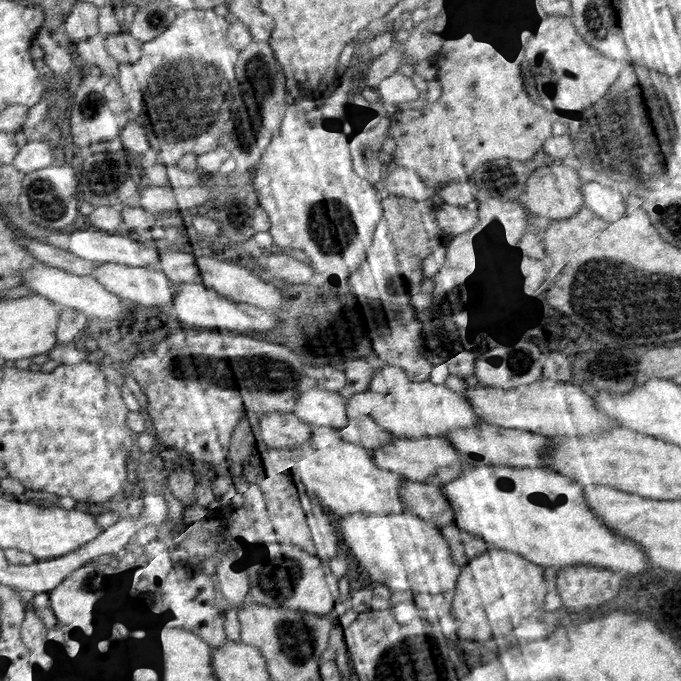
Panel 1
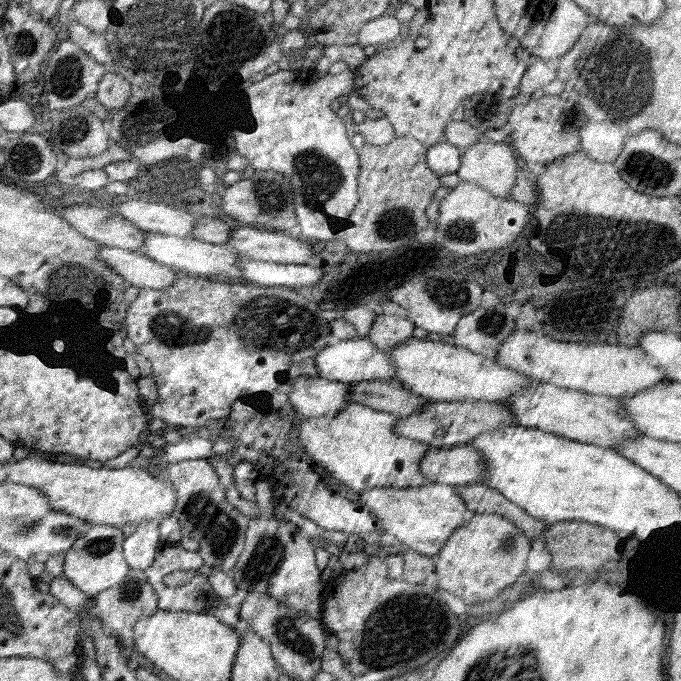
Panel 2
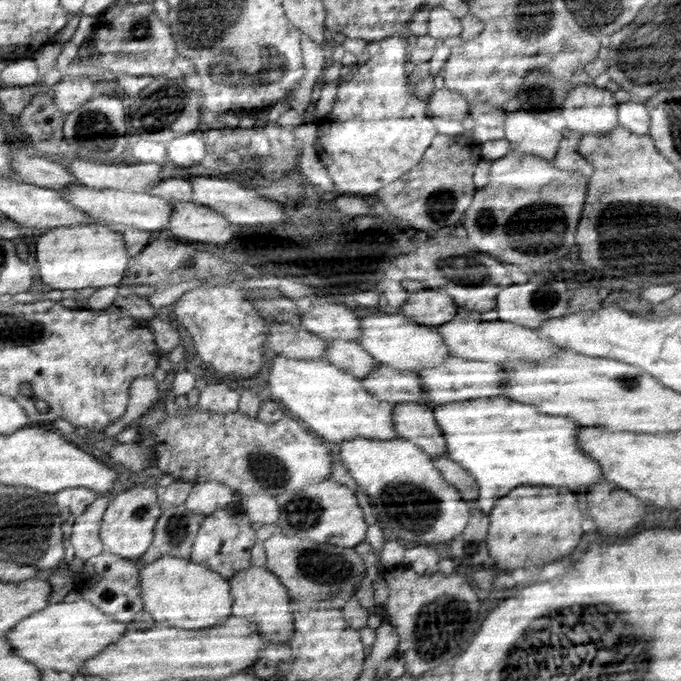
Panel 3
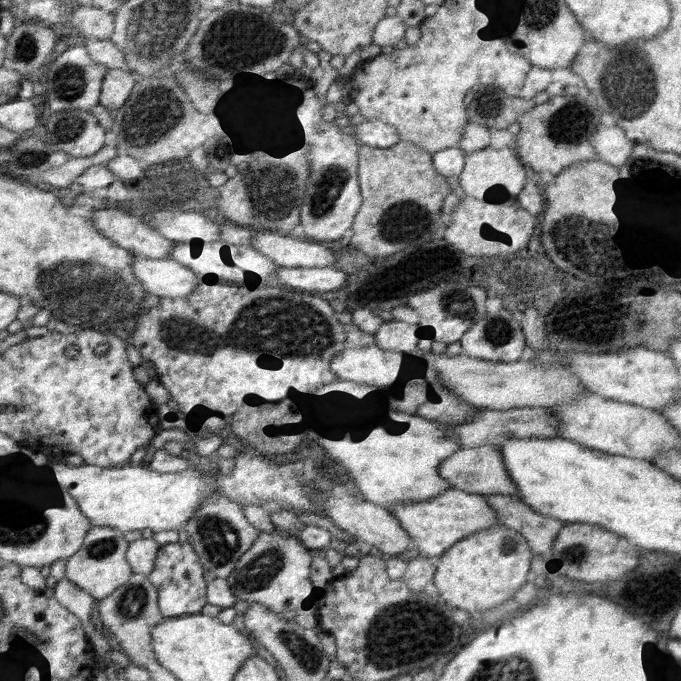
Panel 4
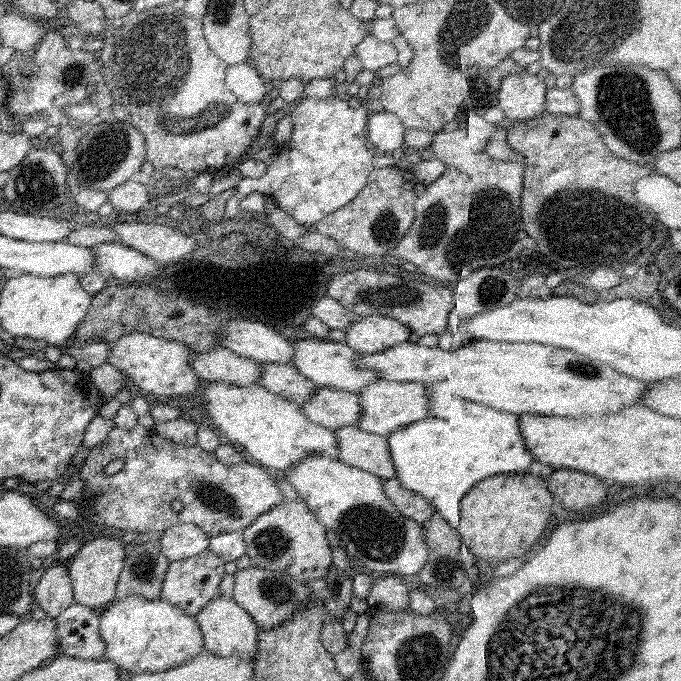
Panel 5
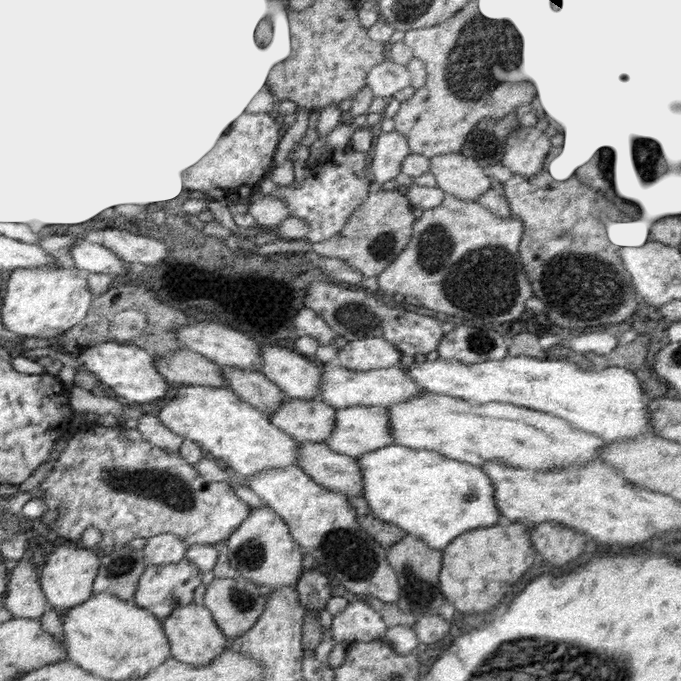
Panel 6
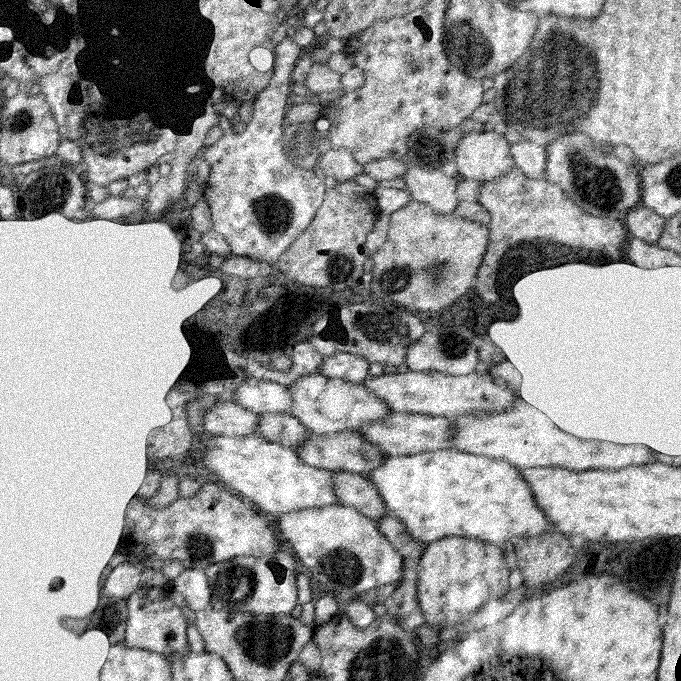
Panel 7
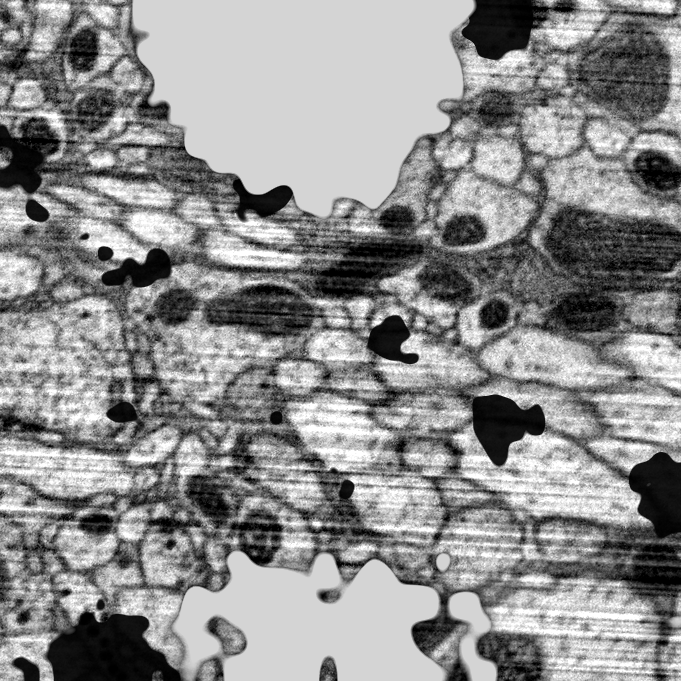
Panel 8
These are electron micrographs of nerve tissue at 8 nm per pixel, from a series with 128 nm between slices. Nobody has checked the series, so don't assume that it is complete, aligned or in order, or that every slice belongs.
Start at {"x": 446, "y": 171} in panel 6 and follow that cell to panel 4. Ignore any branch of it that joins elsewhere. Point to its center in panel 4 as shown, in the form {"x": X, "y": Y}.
{"x": 497, "y": 176}

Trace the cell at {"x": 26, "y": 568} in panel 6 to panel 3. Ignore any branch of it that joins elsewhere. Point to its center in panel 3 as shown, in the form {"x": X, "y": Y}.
{"x": 87, "y": 540}

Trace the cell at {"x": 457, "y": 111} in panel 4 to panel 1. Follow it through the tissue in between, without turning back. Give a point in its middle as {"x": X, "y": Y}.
{"x": 483, "y": 113}

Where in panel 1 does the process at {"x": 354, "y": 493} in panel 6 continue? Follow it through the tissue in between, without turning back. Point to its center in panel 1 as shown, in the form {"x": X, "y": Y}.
{"x": 424, "y": 501}

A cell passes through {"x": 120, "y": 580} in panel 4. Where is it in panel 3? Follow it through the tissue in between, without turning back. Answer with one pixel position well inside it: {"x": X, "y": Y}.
{"x": 129, "y": 525}

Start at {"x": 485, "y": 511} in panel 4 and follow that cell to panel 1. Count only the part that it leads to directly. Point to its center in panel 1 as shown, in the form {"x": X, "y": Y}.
{"x": 403, "y": 551}

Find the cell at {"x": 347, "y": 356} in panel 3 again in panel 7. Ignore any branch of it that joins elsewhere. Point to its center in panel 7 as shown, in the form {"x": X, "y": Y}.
{"x": 280, "y": 428}

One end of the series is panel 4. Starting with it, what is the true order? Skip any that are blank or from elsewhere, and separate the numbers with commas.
4, 2, 8, 1, 7, 3, 5, 6

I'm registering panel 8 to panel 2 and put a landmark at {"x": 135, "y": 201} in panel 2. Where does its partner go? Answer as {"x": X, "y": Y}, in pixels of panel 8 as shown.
{"x": 147, "y": 184}

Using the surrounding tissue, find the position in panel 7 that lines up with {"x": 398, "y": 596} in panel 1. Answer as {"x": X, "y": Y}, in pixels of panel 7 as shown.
{"x": 361, "y": 598}

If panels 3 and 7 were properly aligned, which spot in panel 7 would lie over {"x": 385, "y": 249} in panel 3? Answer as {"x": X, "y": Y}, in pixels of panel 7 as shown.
{"x": 286, "y": 310}

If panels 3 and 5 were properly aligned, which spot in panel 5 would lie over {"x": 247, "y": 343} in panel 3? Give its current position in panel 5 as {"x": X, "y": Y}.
{"x": 204, "y": 386}

